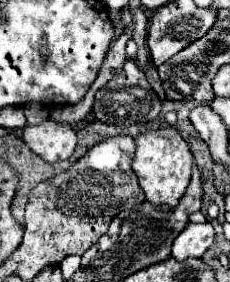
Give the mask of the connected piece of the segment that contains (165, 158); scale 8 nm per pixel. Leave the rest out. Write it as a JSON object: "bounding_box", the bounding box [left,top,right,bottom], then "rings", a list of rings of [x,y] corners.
{"bounding_box":[133,127,193,207],"rings":[[[173,127],[147,131],[137,139],[137,153],[133,159],[133,171],[139,179],[139,187],[143,189],[145,197],[153,205],[169,205],[175,207],[183,197],[193,169],[193,155],[181,133]]]}

